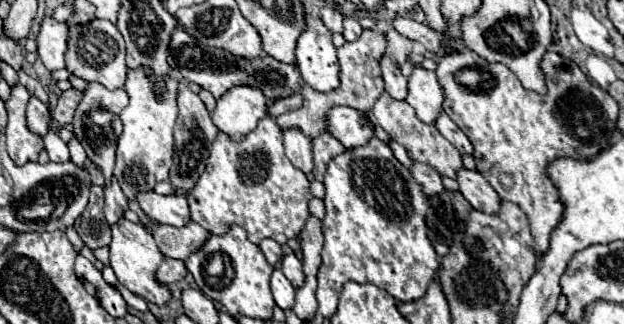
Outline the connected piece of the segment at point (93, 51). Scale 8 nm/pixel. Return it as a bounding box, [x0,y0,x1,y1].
[67,20,127,90]

